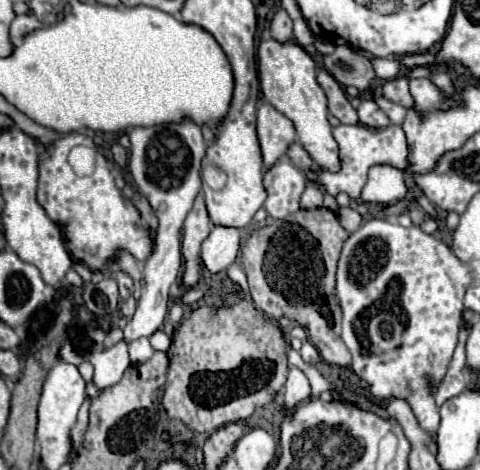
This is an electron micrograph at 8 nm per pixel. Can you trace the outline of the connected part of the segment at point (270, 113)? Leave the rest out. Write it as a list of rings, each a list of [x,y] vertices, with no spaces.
[[[263,101],[257,109],[257,135],[261,143],[263,163],[265,167],[271,167],[279,157],[285,155],[287,147],[295,141],[297,133],[293,123],[283,113]]]

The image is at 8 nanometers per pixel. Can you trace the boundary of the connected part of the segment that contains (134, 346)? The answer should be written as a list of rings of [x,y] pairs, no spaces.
[[[141,337],[141,339],[131,341],[131,343],[129,343],[129,355],[131,355],[131,363],[133,363],[133,365],[151,359],[153,347],[149,345],[149,339],[147,339],[147,337]]]

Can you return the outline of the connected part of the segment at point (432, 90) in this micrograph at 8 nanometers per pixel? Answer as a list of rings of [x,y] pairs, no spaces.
[[[411,78],[409,89],[413,99],[415,99],[417,111],[445,109],[445,107],[453,105],[453,101],[445,99],[443,93],[428,78]]]

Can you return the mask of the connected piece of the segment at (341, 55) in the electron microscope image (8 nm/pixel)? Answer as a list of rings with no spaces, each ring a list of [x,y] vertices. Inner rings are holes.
[[[347,45],[335,47],[333,53],[321,55],[319,59],[321,59],[323,69],[329,75],[333,75],[343,87],[353,85],[361,93],[369,91],[371,85],[373,85],[373,81],[375,81],[375,77],[377,77],[371,61],[365,59],[365,57],[361,57],[359,53],[355,53]]]

